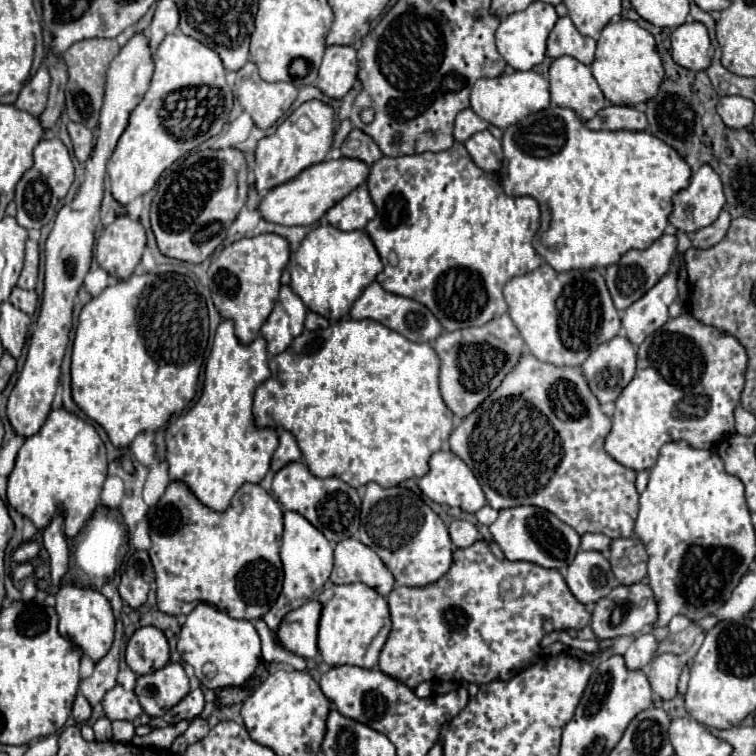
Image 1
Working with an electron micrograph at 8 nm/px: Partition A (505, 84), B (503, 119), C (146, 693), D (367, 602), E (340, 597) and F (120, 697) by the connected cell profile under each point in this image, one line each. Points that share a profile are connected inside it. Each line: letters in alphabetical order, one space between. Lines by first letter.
A B
C
D E
F

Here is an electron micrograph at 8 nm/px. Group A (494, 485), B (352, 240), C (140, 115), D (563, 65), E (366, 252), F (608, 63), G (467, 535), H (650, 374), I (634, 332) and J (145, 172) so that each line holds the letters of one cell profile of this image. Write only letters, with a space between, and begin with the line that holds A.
A
B E
C J
D
F
G
H
I

